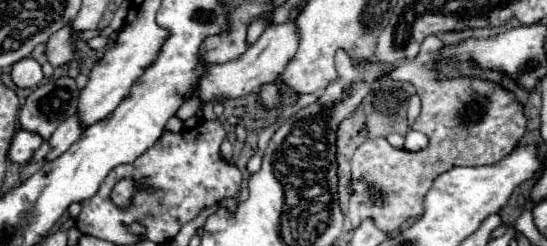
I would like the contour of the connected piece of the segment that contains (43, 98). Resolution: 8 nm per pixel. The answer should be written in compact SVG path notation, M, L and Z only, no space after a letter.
M71 77L49 79L27 97L19 113L19 127L47 141L61 121L77 113L77 105L79 91Z

